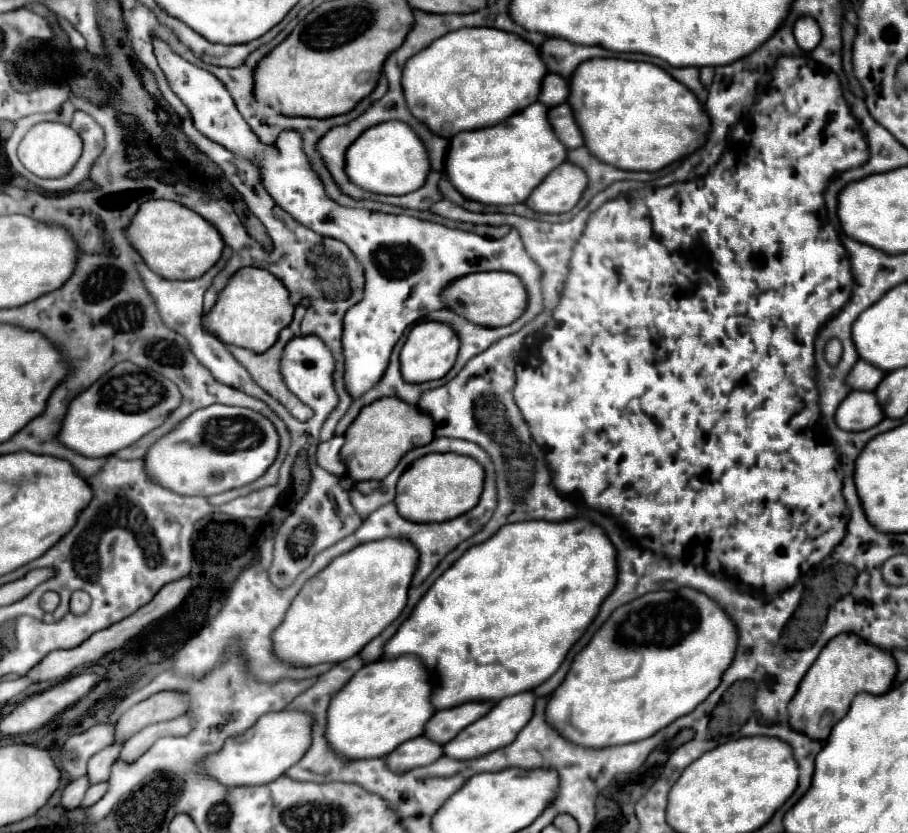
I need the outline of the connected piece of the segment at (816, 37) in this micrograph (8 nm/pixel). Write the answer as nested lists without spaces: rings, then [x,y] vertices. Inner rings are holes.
[[[812,19],[812,23],[800,23],[800,27],[796,27],[794,31],[796,41],[800,45],[802,51],[812,51],[812,47],[816,47],[816,43],[820,41],[820,29],[818,23]]]

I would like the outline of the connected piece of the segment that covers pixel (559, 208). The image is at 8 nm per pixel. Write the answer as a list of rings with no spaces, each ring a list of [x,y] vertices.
[[[564,161],[528,195],[524,205],[536,213],[566,213],[578,203],[584,187],[582,169]]]

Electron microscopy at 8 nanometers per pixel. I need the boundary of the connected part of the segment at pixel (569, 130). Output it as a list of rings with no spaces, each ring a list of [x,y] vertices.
[[[562,103],[562,105],[550,107],[548,109],[548,121],[550,121],[556,137],[562,141],[562,145],[566,149],[576,149],[582,145],[582,135],[580,135],[580,129],[572,117],[570,105]]]

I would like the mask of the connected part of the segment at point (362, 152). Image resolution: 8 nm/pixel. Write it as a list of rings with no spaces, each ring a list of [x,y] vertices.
[[[400,121],[380,123],[376,127],[366,129],[344,155],[344,173],[346,177],[360,189],[382,195],[404,195],[408,191],[416,191],[424,185],[424,179],[430,171],[428,153],[416,133]]]

